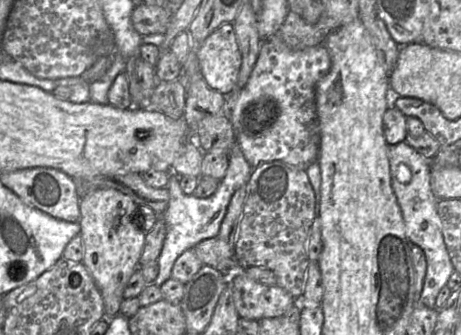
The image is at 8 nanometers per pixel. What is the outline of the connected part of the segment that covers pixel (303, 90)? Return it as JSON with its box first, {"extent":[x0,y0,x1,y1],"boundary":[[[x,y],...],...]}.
{"extent":[224,33,330,171],"boundary":[[[277,33],[263,40],[258,59],[246,85],[239,93],[235,93],[234,88],[229,95],[224,95],[227,97],[227,114],[234,130],[235,140],[252,168],[267,162],[283,161],[306,171],[311,164],[317,162],[320,131],[316,109],[316,86],[330,67],[330,54],[324,44],[293,49]]]}

